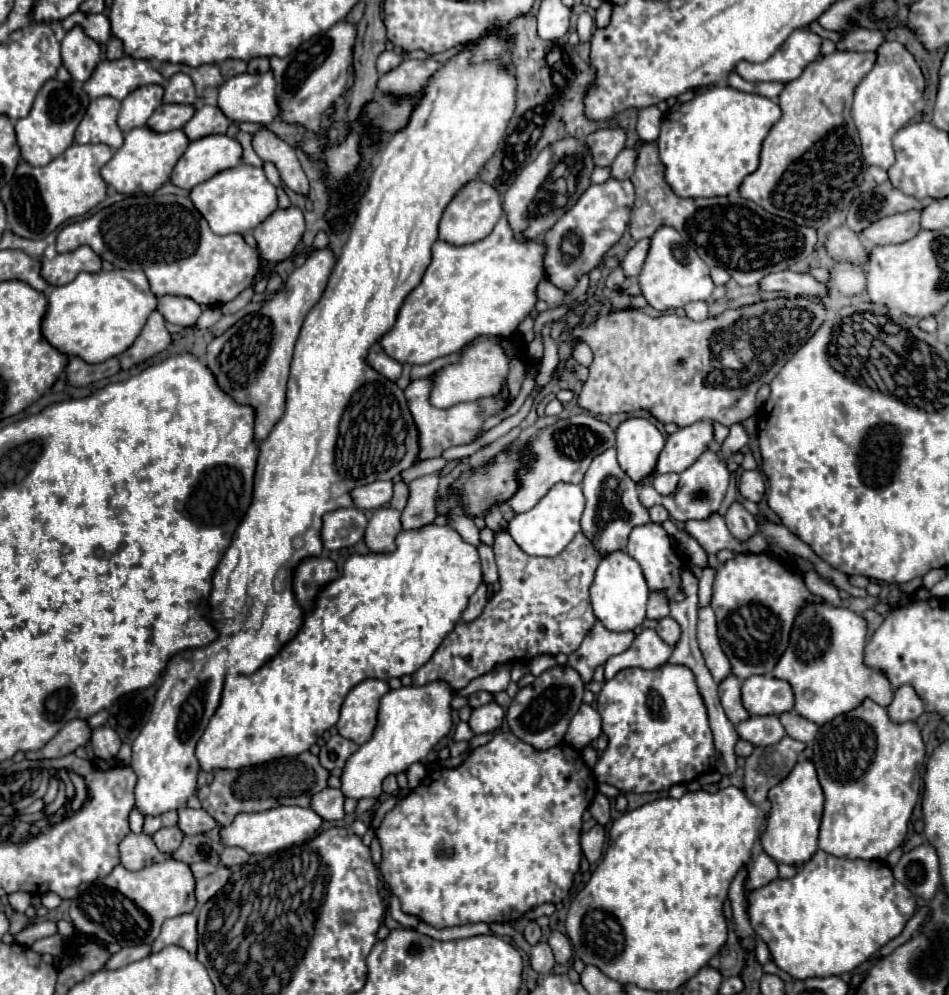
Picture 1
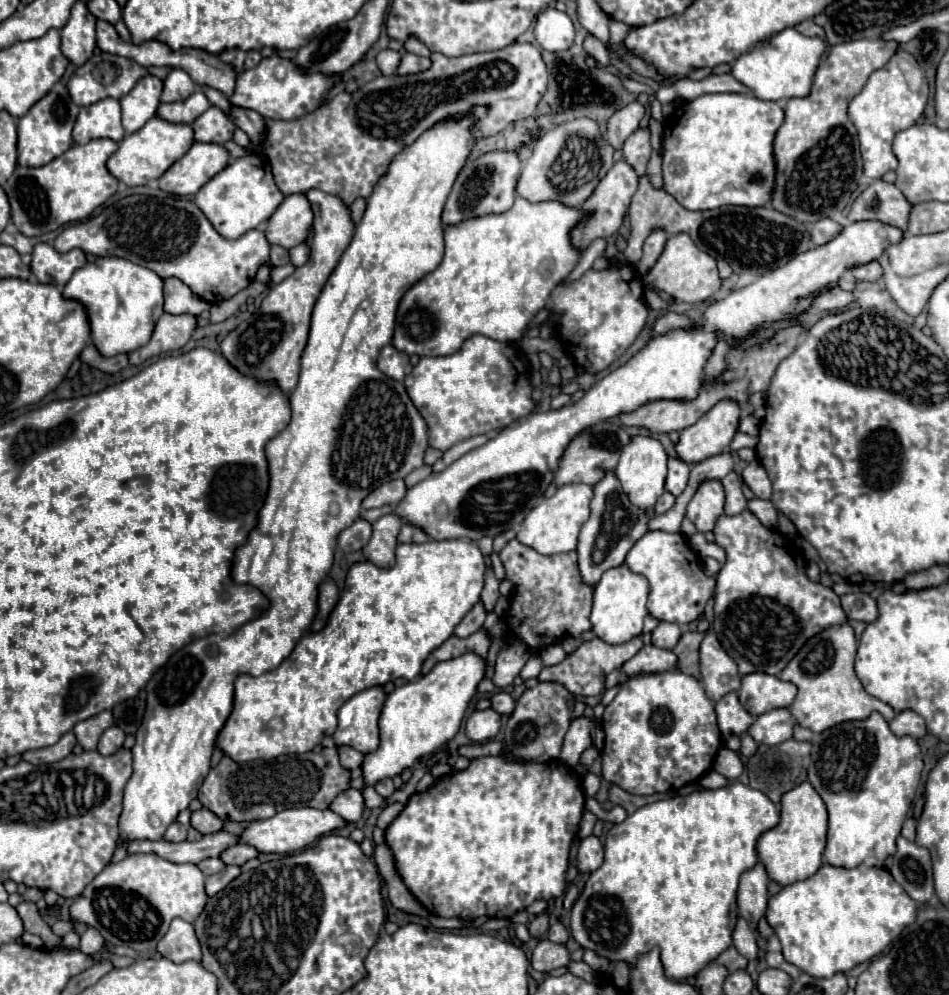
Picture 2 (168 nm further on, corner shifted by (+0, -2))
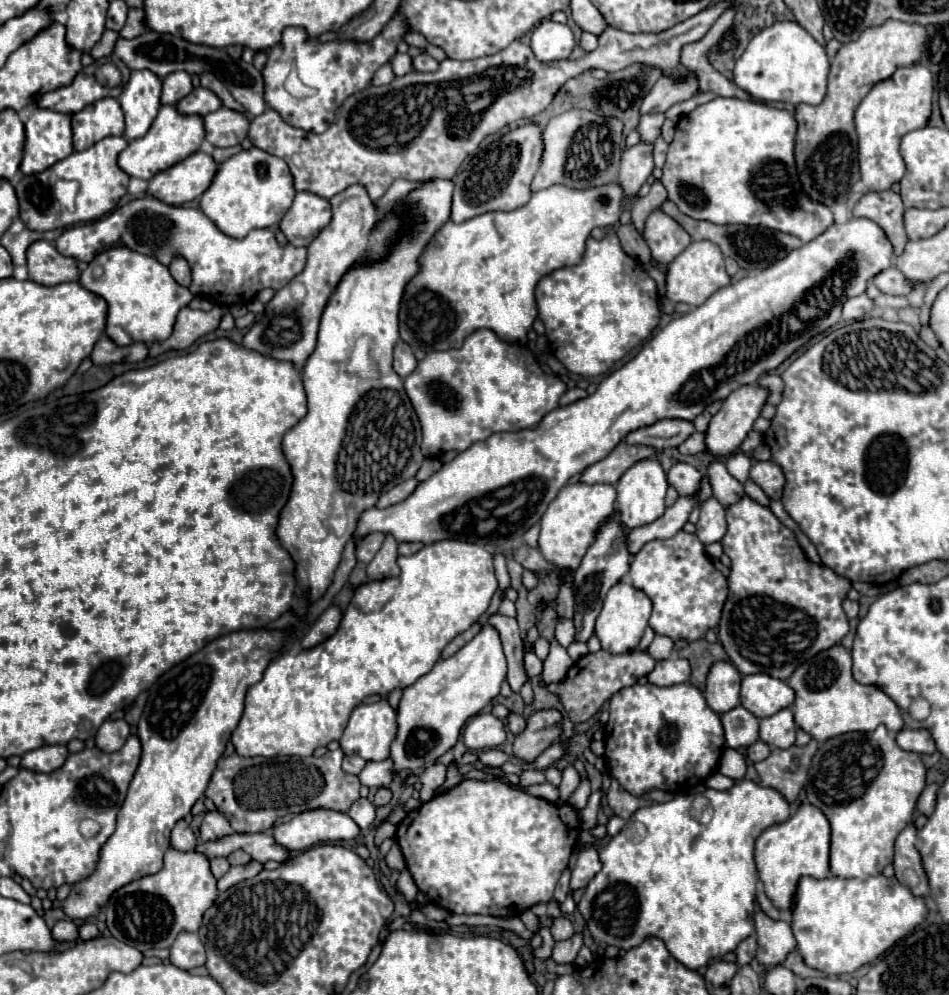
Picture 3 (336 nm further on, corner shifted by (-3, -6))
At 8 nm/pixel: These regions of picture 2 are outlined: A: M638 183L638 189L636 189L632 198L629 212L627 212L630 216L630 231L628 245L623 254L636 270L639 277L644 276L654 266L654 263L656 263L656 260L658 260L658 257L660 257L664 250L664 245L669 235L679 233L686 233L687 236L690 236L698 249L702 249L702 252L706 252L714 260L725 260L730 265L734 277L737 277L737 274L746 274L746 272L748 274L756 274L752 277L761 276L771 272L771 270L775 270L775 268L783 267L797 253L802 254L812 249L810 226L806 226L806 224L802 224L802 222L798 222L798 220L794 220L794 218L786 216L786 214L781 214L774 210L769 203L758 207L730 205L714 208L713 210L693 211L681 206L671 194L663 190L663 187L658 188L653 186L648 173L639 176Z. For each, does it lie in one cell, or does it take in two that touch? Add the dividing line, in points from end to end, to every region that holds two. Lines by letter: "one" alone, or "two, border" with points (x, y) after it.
A: two, border (668, 235), (661, 229), (655, 229), (643, 241), (642, 252), (639, 258), (631, 264)

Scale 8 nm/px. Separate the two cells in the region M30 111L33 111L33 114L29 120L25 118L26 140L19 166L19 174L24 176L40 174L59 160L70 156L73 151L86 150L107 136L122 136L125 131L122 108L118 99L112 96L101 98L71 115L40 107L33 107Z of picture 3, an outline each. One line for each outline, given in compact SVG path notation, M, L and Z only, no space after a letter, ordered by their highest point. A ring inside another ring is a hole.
M112 96L101 98L70 116L74 151L86 150L107 136L124 135L124 114L118 99Z
M33 107L33 111L29 120L25 118L25 145L24 153L20 163L19 174L29 176L32 174L40 174L53 166L53 164L64 160L74 151L72 144L72 128L71 116L53 109Z

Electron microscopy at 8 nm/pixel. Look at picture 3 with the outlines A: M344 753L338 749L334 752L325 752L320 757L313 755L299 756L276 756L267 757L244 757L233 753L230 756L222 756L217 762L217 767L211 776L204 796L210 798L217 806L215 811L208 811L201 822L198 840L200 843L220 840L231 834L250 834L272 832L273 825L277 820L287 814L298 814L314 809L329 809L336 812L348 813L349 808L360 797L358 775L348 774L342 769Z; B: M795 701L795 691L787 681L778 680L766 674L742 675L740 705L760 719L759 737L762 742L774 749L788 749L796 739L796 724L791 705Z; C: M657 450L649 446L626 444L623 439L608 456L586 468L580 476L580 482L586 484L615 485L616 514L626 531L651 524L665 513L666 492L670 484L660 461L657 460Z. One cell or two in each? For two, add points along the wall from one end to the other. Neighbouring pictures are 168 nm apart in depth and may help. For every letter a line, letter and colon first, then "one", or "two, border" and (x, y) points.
A: two, border (215, 810), (228, 821), (233, 833)
B: two, border (789, 708), (783, 707), (775, 713), (760, 719)
C: two, border (656, 457), (647, 457), (634, 463), (620, 477), (616, 484)

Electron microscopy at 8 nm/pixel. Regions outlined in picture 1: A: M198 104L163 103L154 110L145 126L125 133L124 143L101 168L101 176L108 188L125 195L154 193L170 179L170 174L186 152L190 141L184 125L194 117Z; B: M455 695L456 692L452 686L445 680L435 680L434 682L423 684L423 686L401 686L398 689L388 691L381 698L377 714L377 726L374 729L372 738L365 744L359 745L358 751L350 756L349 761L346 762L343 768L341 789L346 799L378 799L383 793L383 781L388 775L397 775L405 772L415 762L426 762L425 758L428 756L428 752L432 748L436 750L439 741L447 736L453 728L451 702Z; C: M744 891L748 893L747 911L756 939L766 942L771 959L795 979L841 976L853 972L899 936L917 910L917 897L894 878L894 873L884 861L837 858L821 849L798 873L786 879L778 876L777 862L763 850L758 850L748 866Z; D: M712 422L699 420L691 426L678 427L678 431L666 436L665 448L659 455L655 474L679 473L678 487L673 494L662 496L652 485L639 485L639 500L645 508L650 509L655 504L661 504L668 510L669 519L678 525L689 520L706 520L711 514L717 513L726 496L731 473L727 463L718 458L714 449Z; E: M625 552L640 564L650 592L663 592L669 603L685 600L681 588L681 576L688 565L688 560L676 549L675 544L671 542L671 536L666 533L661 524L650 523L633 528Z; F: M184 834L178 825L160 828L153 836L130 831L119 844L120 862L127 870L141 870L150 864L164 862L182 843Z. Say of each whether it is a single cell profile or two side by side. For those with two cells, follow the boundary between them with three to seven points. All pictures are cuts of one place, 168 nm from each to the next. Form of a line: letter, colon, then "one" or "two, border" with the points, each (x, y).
A: two, border (145, 125), (156, 131), (183, 129)
B: one
C: two, border (779, 877), (763, 886), (748, 893)
D: two, border (713, 446), (709, 446), (679, 473)
E: one
F: two, border (152, 836), (151, 838), (160, 850), (172, 853)

